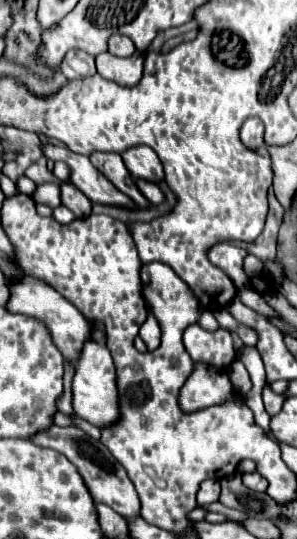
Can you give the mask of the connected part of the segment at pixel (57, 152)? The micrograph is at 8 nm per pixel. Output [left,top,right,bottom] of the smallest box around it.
[43,144,135,206]

